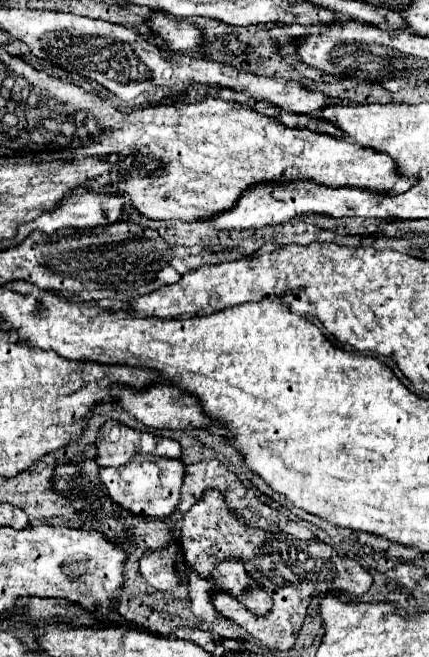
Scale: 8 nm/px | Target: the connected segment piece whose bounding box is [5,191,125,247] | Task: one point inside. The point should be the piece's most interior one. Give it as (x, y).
(84, 210)

